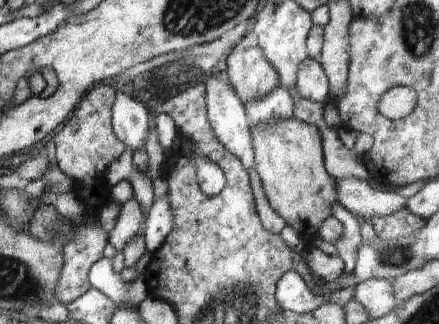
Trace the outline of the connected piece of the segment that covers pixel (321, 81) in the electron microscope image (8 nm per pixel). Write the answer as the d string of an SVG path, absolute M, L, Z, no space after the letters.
M307 57L299 64L297 90L301 98L311 102L325 102L329 96L328 78L318 59Z

